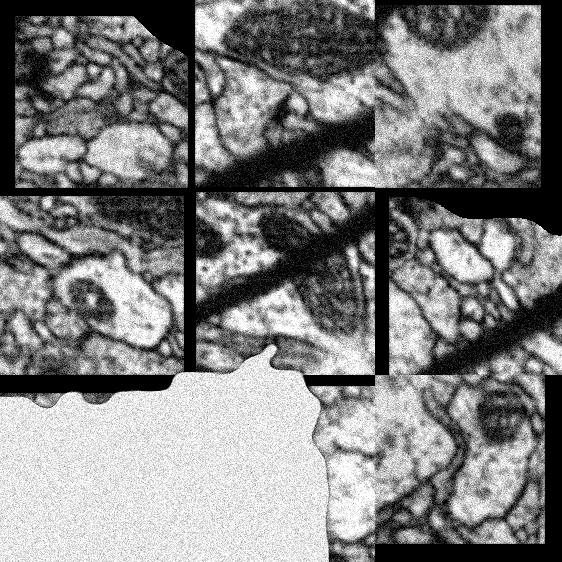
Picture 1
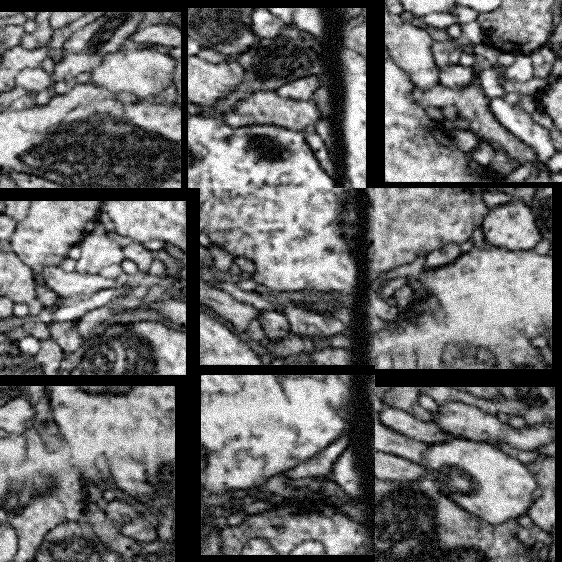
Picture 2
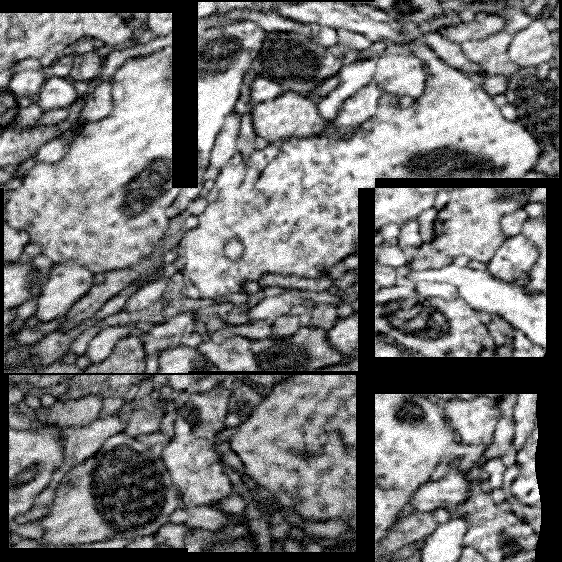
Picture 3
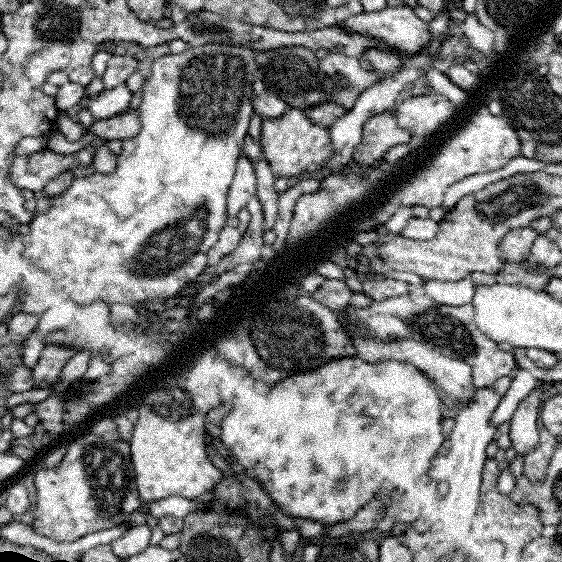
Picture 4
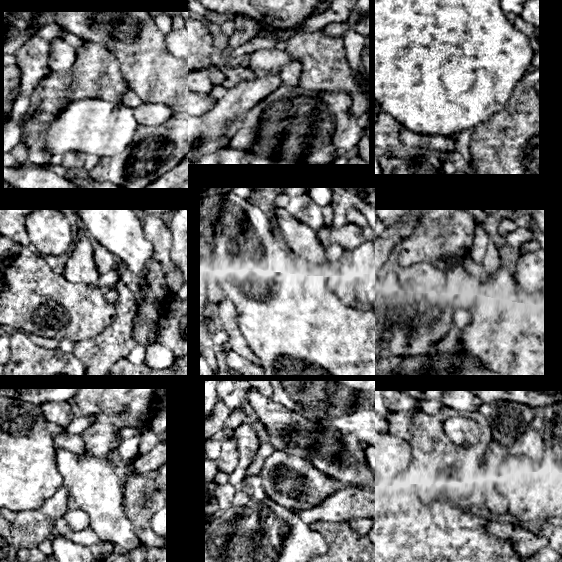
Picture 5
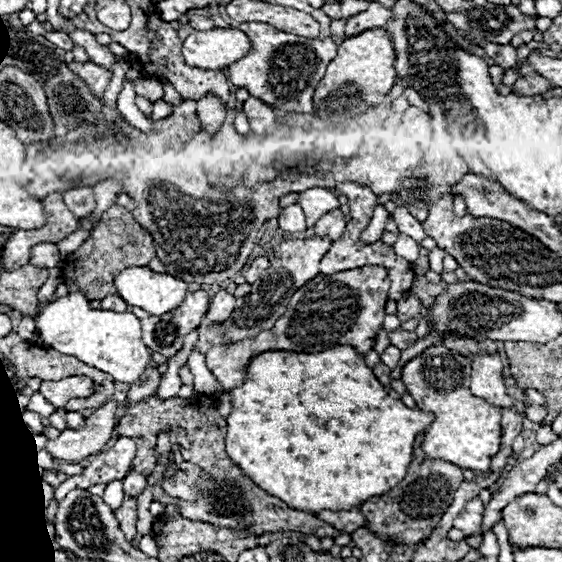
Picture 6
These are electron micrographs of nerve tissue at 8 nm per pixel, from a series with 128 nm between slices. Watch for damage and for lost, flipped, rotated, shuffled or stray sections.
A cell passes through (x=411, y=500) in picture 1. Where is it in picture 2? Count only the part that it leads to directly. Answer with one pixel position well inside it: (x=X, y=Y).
(x=322, y=465)

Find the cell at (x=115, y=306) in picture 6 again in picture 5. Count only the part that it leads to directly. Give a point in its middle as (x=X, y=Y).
(x=71, y=161)

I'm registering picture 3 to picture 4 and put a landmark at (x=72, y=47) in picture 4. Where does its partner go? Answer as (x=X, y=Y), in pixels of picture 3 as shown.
(x=38, y=43)

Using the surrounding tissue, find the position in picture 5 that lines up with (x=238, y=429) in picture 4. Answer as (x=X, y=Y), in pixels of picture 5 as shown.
(x=509, y=43)

